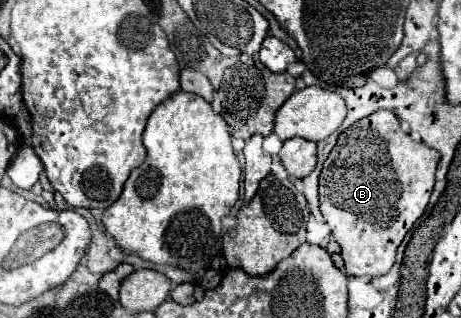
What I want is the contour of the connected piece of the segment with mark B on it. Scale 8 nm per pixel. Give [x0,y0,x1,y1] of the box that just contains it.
[319,110,439,276]

